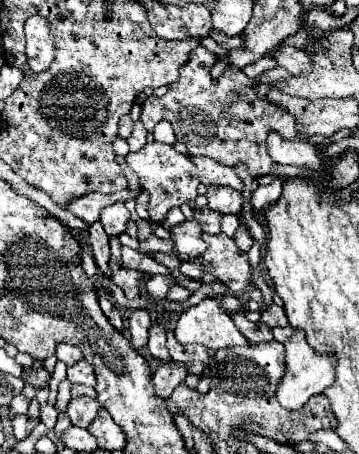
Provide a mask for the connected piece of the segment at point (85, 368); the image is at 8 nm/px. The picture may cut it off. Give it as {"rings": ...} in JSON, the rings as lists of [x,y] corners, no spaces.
{"rings":[[[85,359],[77,361],[73,367],[67,369],[67,379],[71,383],[81,383],[81,385],[95,387],[95,371],[93,371],[93,365],[87,363]]]}

